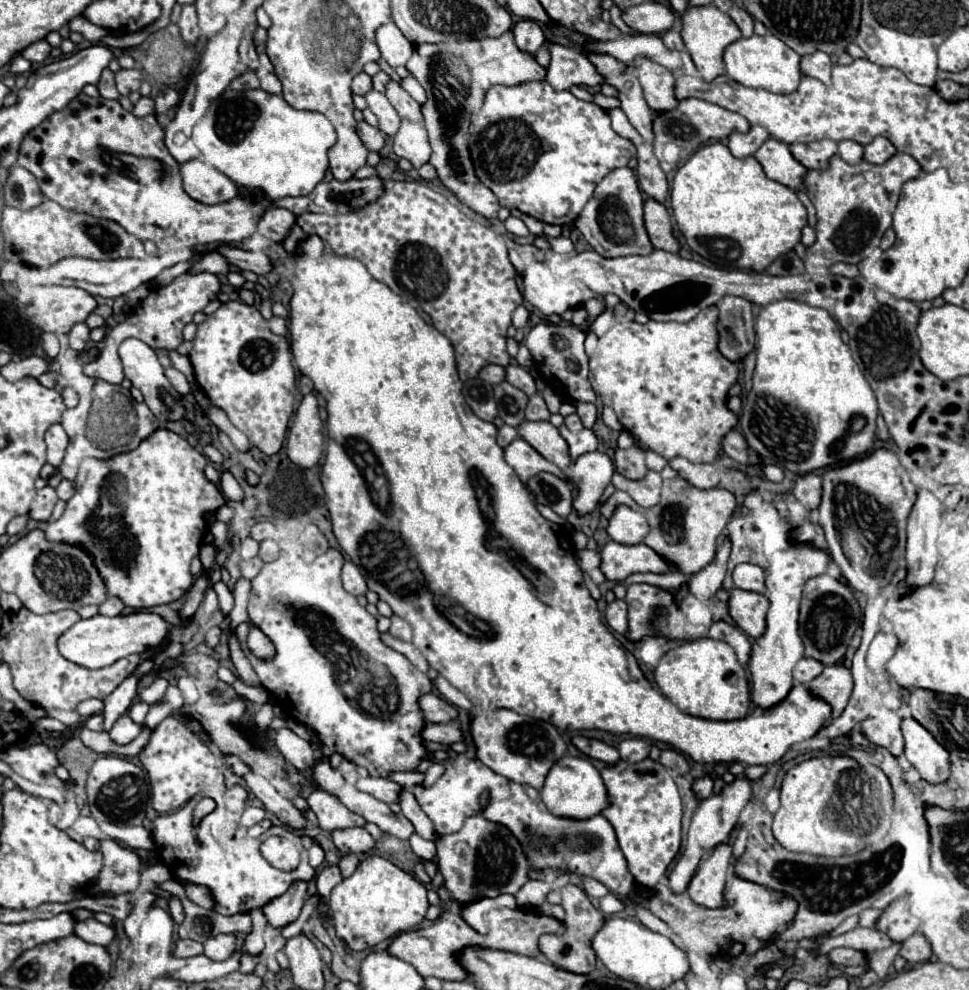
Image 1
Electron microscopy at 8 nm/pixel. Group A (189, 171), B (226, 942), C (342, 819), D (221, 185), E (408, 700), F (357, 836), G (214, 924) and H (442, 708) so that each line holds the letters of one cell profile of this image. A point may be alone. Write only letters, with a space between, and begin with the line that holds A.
A D
B
C
E
F
G
H

